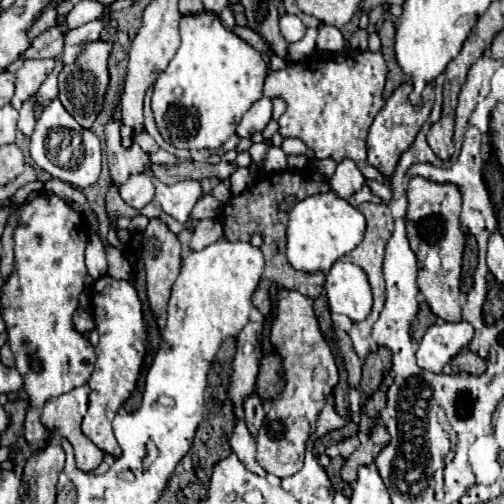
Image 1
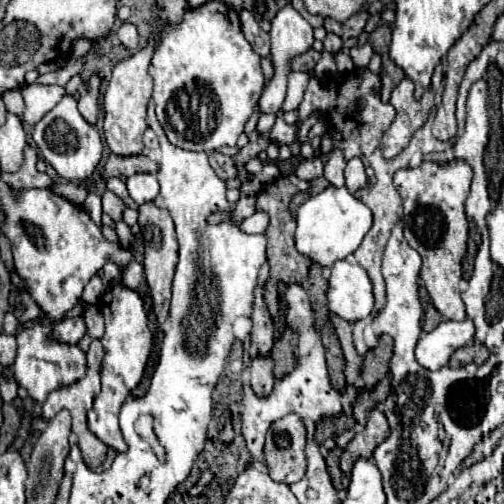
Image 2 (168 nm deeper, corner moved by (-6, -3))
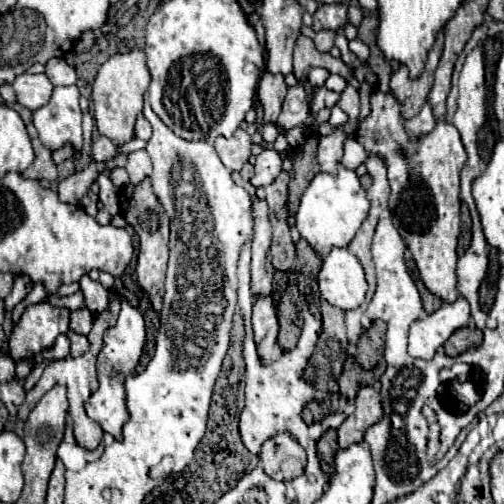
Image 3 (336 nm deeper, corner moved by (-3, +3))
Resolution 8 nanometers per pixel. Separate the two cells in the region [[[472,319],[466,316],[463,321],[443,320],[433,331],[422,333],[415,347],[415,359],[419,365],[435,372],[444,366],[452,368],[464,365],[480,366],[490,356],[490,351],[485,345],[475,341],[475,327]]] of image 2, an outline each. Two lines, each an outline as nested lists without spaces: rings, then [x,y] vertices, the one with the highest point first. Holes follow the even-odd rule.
[[[466,316],[463,321],[443,320],[433,331],[422,333],[415,347],[415,359],[419,365],[435,372],[444,366],[449,366],[452,353],[459,347],[475,341],[475,327],[472,319]]]
[[[476,341],[459,347],[452,353],[449,359],[449,366],[452,368],[463,367],[464,365],[480,366],[490,356],[490,351],[485,345],[478,344]]]

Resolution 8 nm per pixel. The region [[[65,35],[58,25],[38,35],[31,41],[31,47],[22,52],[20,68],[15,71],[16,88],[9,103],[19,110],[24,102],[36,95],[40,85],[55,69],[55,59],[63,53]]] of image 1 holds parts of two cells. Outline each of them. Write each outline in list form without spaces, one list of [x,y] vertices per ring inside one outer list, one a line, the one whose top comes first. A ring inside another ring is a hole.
[[[55,25],[31,41],[31,47],[22,52],[19,59],[56,59],[63,53],[64,39],[64,33]]]
[[[23,59],[20,68],[14,72],[16,88],[9,104],[19,110],[24,102],[36,95],[40,85],[53,71],[56,71],[55,59]]]

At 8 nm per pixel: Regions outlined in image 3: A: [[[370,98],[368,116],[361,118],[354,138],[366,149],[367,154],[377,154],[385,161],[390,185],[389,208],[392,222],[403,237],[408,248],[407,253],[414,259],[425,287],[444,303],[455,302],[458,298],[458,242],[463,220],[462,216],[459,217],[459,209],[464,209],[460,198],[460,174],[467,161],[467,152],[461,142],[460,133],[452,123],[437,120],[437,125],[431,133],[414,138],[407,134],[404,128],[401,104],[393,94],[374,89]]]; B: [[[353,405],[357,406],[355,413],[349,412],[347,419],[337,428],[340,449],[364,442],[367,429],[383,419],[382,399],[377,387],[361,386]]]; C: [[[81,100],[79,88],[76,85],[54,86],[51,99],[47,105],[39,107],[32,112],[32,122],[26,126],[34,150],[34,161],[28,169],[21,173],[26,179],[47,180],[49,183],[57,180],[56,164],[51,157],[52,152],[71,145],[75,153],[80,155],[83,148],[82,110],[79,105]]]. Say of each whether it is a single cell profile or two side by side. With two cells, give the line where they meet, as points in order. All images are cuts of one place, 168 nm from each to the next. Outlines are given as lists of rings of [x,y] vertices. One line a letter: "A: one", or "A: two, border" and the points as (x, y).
A: one
B: one
C: two, border (31, 122), (38, 138), (52, 151)

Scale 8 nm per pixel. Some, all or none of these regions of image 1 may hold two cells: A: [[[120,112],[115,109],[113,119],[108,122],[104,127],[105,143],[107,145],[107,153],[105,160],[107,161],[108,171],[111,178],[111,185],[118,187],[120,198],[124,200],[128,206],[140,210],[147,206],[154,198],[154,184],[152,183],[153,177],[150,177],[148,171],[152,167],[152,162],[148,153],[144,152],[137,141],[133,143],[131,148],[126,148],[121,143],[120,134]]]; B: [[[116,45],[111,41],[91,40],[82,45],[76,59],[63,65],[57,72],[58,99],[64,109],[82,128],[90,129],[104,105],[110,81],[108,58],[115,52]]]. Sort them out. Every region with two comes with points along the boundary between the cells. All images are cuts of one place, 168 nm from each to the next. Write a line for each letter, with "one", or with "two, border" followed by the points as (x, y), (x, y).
A: two, border (147, 173), (138, 172), (132, 174), (118, 187)
B: one

